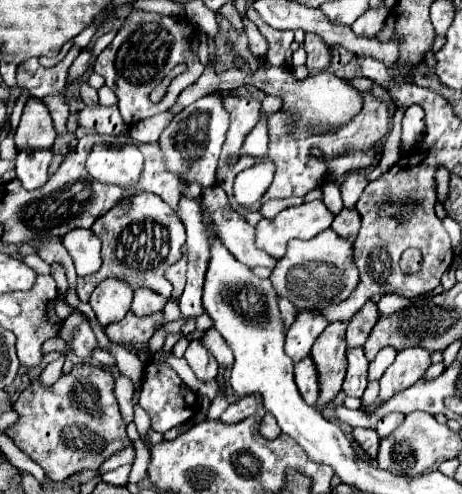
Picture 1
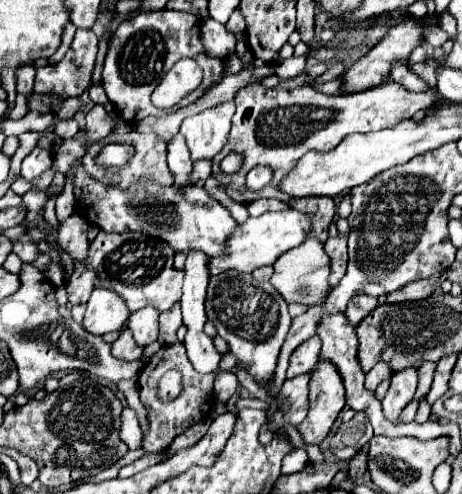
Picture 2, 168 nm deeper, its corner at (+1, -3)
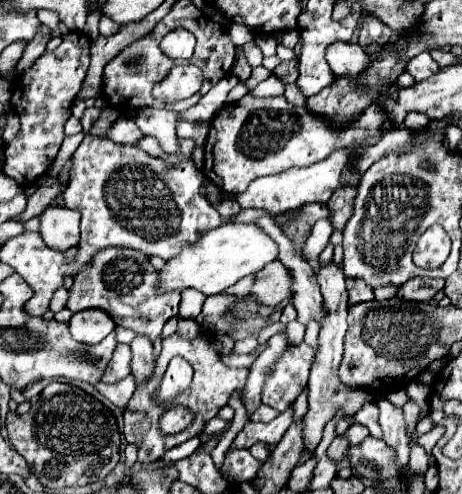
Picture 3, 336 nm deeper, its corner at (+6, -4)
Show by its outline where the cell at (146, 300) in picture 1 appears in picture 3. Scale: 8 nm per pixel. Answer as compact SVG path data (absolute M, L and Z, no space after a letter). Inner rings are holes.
M136 336L130 344L132 348L132 374L136 376L136 382L144 382L154 368L152 360L152 342L146 340L146 336Z

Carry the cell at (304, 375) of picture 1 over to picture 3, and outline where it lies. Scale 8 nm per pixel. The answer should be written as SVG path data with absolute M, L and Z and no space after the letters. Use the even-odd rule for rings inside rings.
M294 406L280 412L272 422L248 420L246 426L238 432L232 448L250 448L254 442L264 442L264 444L280 442L280 438L284 436L288 426L292 424L292 416L294 416Z

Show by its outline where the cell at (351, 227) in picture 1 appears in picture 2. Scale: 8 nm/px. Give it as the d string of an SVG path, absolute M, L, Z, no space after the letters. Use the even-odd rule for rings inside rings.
M329 237L325 243L325 253L331 259L331 275L329 275L329 283L331 287L337 287L339 281L345 275L345 267L347 267L347 237Z

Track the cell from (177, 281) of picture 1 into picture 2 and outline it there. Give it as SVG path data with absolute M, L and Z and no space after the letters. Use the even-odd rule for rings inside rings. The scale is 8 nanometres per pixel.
M173 307L173 311L167 311L165 315L159 315L159 343L171 345L177 341L175 333L181 327L181 309Z

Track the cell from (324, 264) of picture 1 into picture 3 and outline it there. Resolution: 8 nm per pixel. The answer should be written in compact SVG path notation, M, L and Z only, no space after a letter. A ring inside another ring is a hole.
M274 260L256 274L252 294L258 298L258 302L266 306L276 306L282 300L292 298L290 286L292 286L292 274L288 274L288 268L284 268L280 260Z

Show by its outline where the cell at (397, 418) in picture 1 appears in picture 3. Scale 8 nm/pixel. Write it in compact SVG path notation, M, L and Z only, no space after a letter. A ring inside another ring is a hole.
M408 402L408 404L404 404L404 418L406 418L406 428L407 434L410 438L412 434L412 430L414 430L414 426L416 426L416 422L418 422L418 406L414 404L414 402Z

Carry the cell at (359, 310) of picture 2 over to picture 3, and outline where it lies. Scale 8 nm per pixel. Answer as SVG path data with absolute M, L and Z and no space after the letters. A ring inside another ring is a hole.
M346 280L346 286L348 286L348 296L350 296L350 300L348 300L350 306L360 304L360 302L368 302L374 298L372 288L362 280Z

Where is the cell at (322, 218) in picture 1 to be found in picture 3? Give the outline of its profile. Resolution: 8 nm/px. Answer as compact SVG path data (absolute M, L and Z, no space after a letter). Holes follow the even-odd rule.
M224 222L220 228L204 234L194 246L184 248L176 258L168 260L160 272L160 288L164 292L170 290L184 290L196 288L206 296L226 290L228 286L236 284L240 278L258 272L268 262L278 258L276 242L256 224L238 224L238 222Z

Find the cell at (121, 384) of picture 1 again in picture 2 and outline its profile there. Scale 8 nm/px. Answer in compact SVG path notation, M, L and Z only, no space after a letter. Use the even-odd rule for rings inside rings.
M125 407L123 415L121 415L121 421L123 421L123 425L121 425L121 439L127 443L129 449L139 449L141 447L141 439L143 439L143 431L139 427L135 411Z

